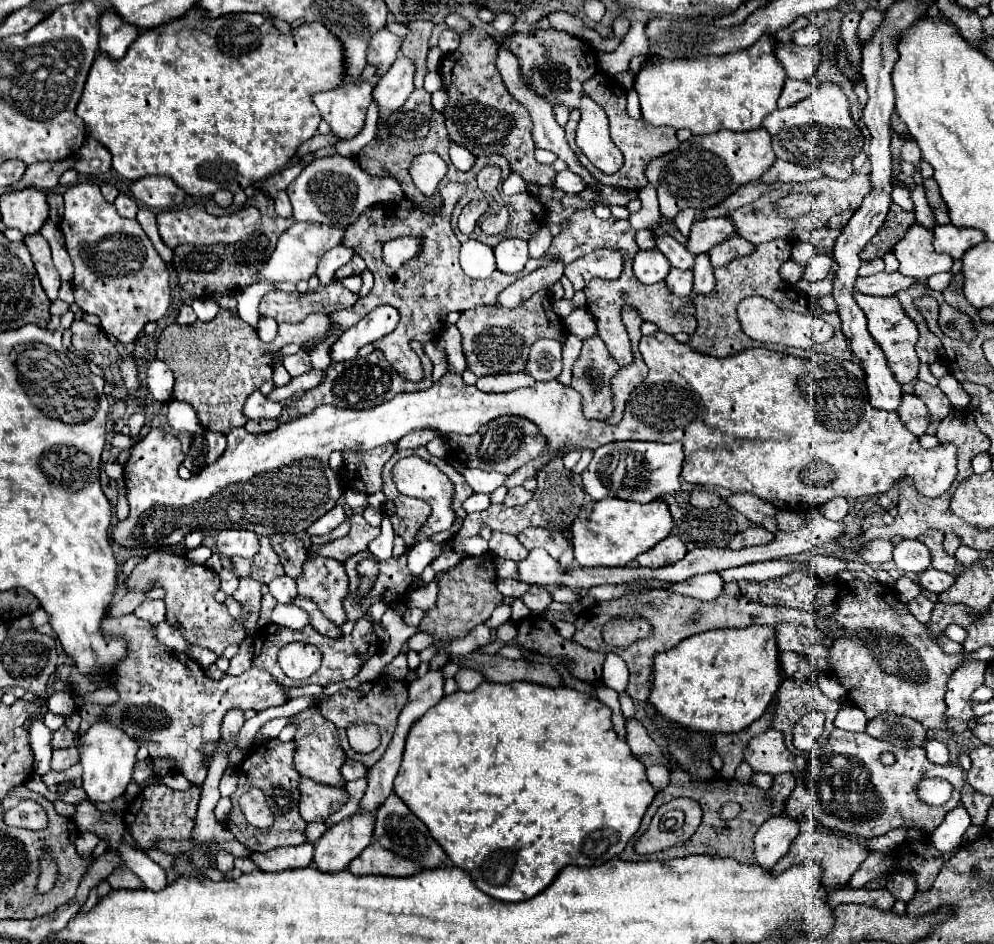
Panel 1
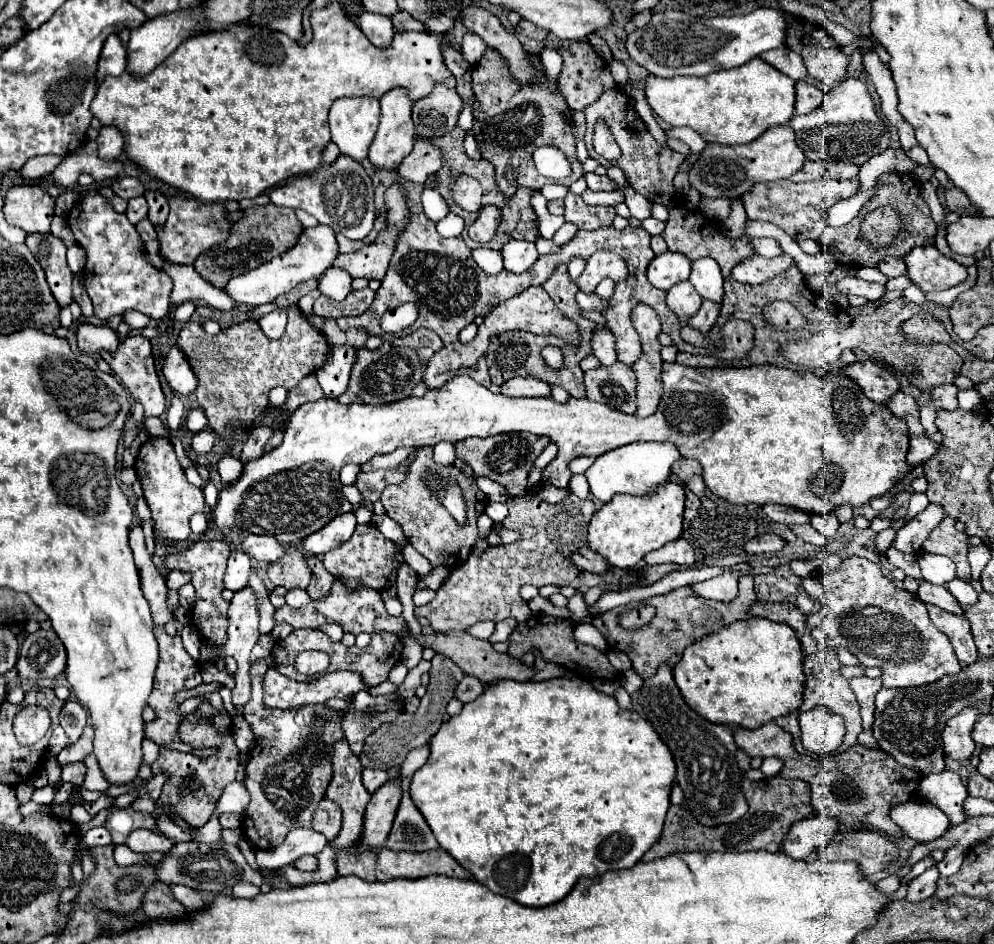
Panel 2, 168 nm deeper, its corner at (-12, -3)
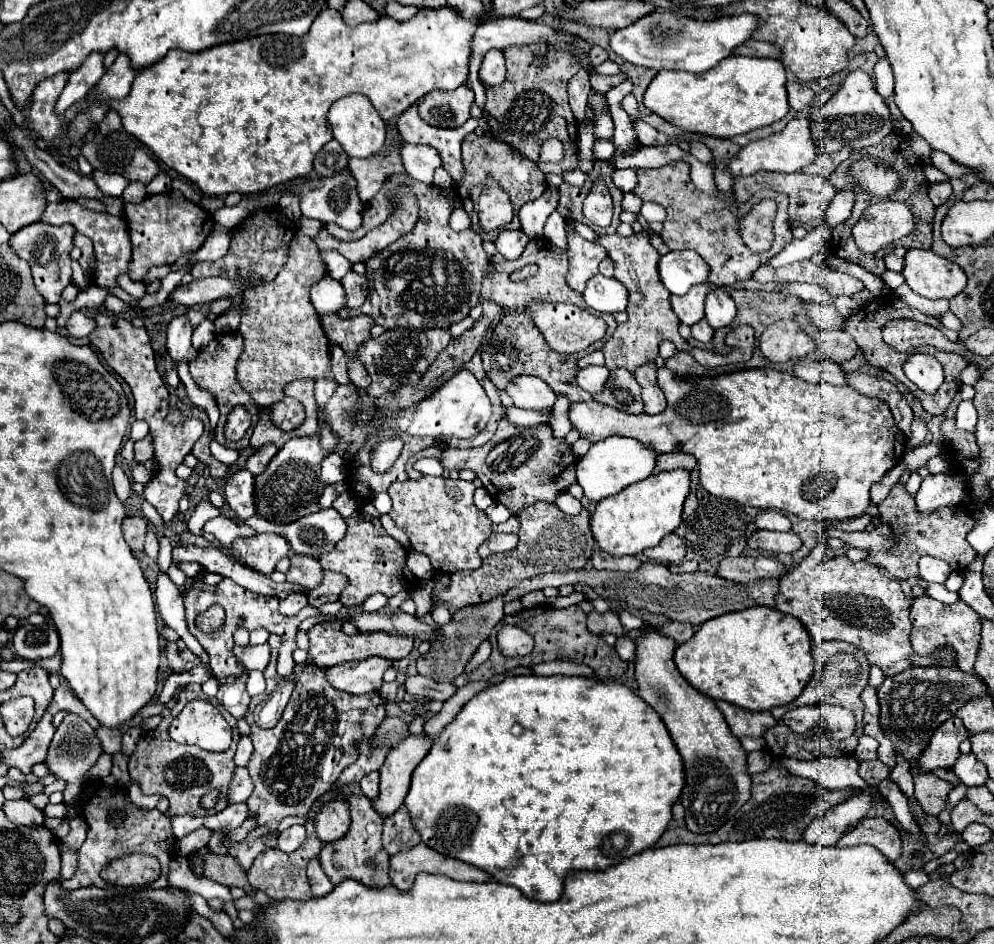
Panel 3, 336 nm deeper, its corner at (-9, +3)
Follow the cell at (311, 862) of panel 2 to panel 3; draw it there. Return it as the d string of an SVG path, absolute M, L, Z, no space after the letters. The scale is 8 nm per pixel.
M314 858L312 864L308 864L308 880L310 880L310 886L312 886L312 894L314 898L322 898L326 894L332 892L332 882L328 882L328 876L324 874L324 870L320 868L318 860Z

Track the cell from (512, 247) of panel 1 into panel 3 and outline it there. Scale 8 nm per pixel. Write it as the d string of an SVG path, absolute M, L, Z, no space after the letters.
M502 230L502 232L498 234L498 238L496 238L494 244L496 244L498 252L500 252L504 258L516 260L516 258L524 252L528 240L530 240L530 238L528 238L522 230Z

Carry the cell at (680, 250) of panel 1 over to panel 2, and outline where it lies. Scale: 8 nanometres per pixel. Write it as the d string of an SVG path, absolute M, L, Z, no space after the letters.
M711 258L693 260L689 280L703 298L717 300L717 302L723 300L723 276L721 276L721 268L715 260L711 260Z

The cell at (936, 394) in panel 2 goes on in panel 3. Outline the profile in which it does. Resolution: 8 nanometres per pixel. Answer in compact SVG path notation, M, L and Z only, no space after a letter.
M916 418L914 424L912 424L912 436L910 436L910 440L906 442L906 446L908 446L908 448L918 448L918 446L924 442L926 434L928 434L926 422L922 422L922 420Z

